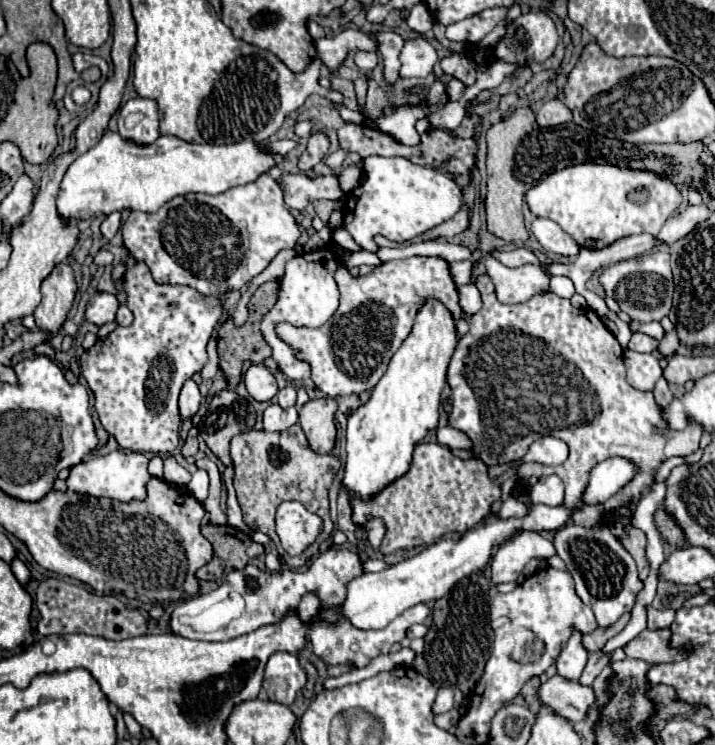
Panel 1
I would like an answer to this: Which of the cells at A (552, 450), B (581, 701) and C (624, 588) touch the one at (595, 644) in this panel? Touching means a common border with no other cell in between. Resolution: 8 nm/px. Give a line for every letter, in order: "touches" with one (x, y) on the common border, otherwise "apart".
A: apart
B: apart
C: touches (614, 622)

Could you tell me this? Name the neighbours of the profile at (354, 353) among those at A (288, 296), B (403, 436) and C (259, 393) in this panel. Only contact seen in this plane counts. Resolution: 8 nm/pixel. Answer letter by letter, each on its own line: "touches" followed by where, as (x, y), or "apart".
A: touches (308, 326)
B: touches (411, 331)
C: apart

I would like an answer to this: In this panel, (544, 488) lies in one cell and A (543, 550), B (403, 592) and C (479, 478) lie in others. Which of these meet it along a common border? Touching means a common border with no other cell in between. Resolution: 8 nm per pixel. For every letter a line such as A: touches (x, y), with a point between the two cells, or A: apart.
A: apart
B: touches (546, 504)
C: apart

